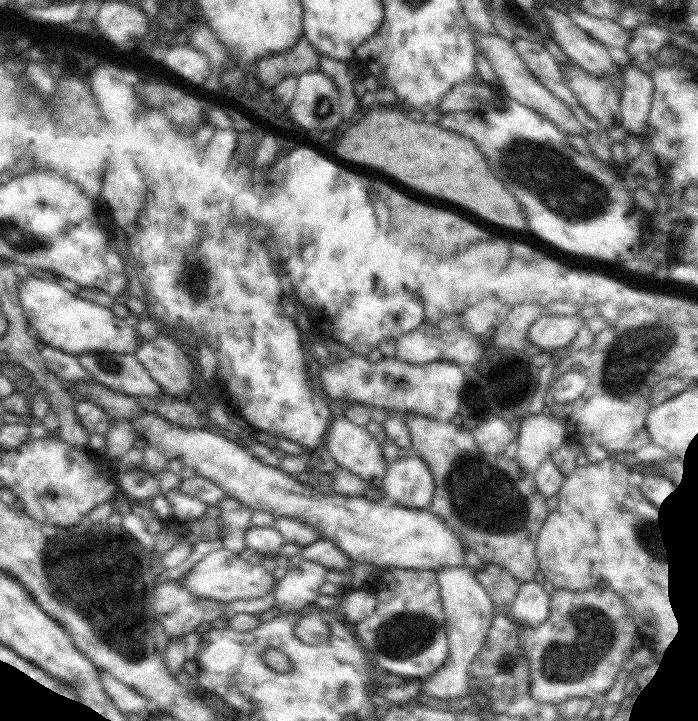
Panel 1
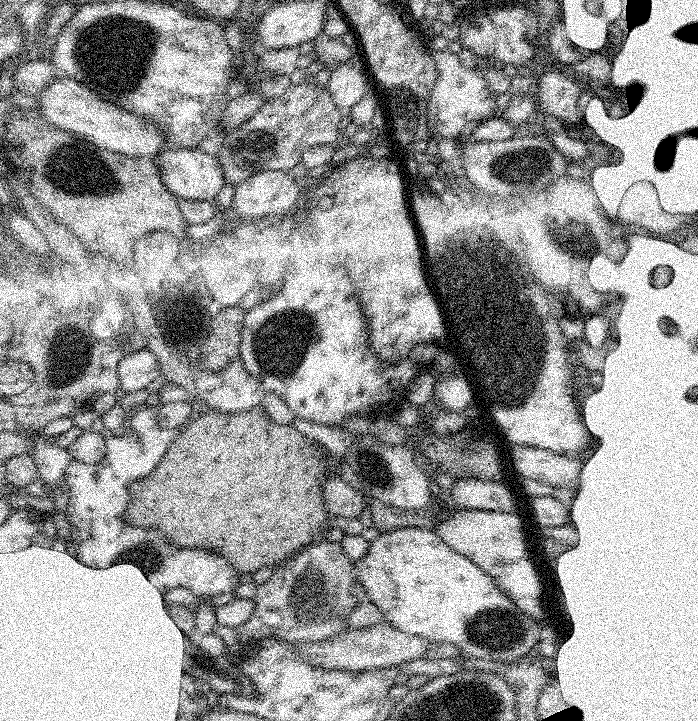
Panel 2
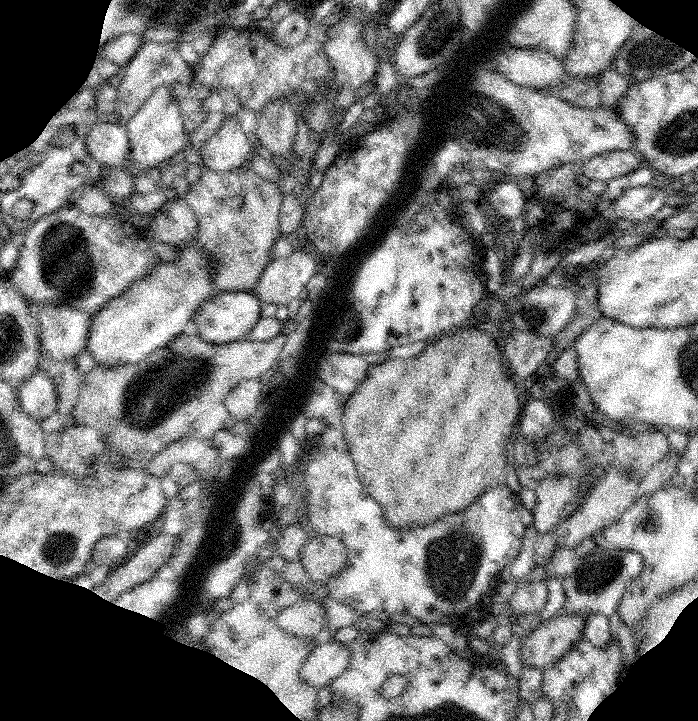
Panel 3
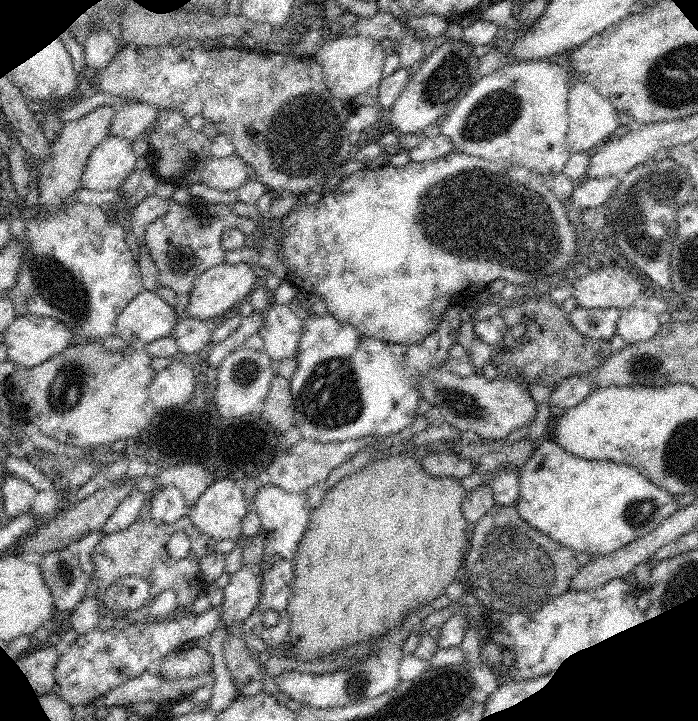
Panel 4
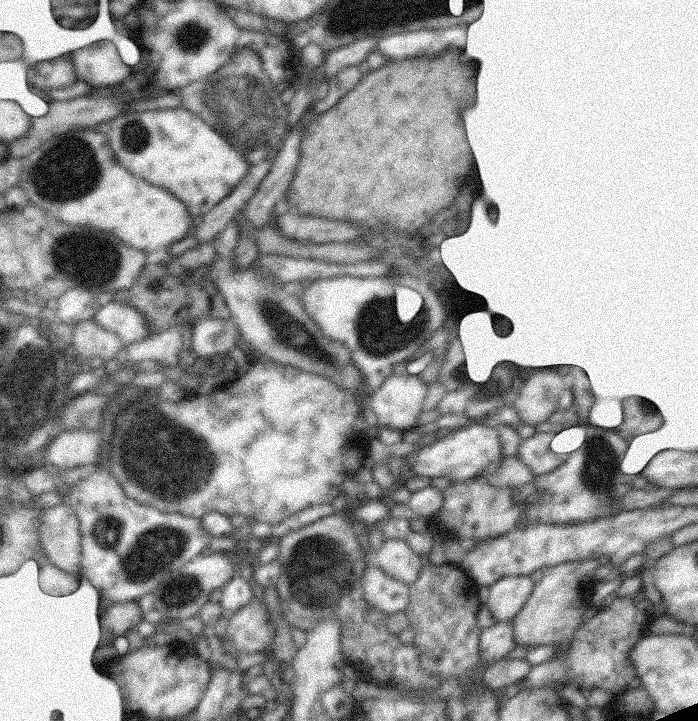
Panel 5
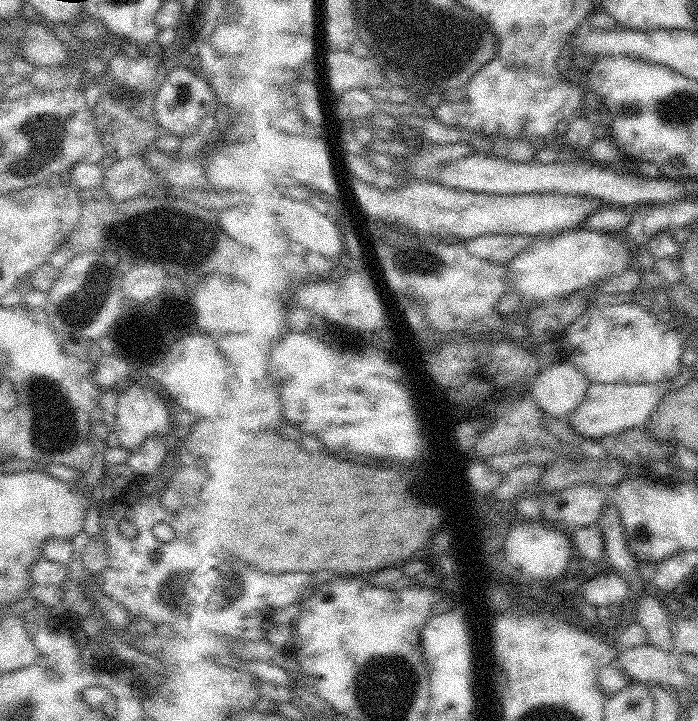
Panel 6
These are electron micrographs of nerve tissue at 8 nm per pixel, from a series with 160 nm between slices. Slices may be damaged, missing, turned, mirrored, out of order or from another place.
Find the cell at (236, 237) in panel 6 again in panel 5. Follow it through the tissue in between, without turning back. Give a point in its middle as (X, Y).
(545, 452)

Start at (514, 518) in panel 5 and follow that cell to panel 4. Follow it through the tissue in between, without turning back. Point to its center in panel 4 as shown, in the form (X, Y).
(184, 243)

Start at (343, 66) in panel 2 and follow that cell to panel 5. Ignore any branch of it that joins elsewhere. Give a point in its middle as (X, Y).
(397, 560)

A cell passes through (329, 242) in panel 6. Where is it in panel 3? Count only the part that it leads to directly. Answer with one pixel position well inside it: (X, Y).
(282, 282)

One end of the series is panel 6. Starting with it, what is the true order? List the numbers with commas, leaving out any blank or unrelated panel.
6, 1, 3, 2, 4, 5

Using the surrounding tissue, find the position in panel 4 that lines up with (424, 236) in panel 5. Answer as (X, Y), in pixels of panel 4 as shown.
(326, 497)

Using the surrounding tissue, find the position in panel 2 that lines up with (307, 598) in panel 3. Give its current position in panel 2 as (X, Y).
(50, 466)

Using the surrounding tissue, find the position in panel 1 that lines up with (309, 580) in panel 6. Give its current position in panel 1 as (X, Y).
(427, 120)

